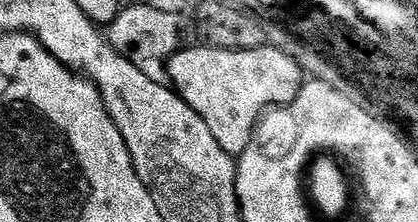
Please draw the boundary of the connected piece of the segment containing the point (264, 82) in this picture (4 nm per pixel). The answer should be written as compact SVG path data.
M198 45L191 46L188 50L186 48L176 50L173 57L167 59L165 63L166 77L171 77L169 79L170 85L176 94L182 96L185 104L189 104L189 108L193 108L193 112L197 112L197 116L201 116L201 120L205 120L205 124L209 124L209 132L213 132L213 137L216 138L217 144L221 144L221 148L225 148L225 152L229 152L232 156L241 155L247 150L248 144L256 137L256 127L259 124L260 118L264 115L264 111L272 107L290 107L305 83L305 75L303 76L302 68L285 51L275 50L276 47L274 45L262 46L256 50L217 50L214 46Z

